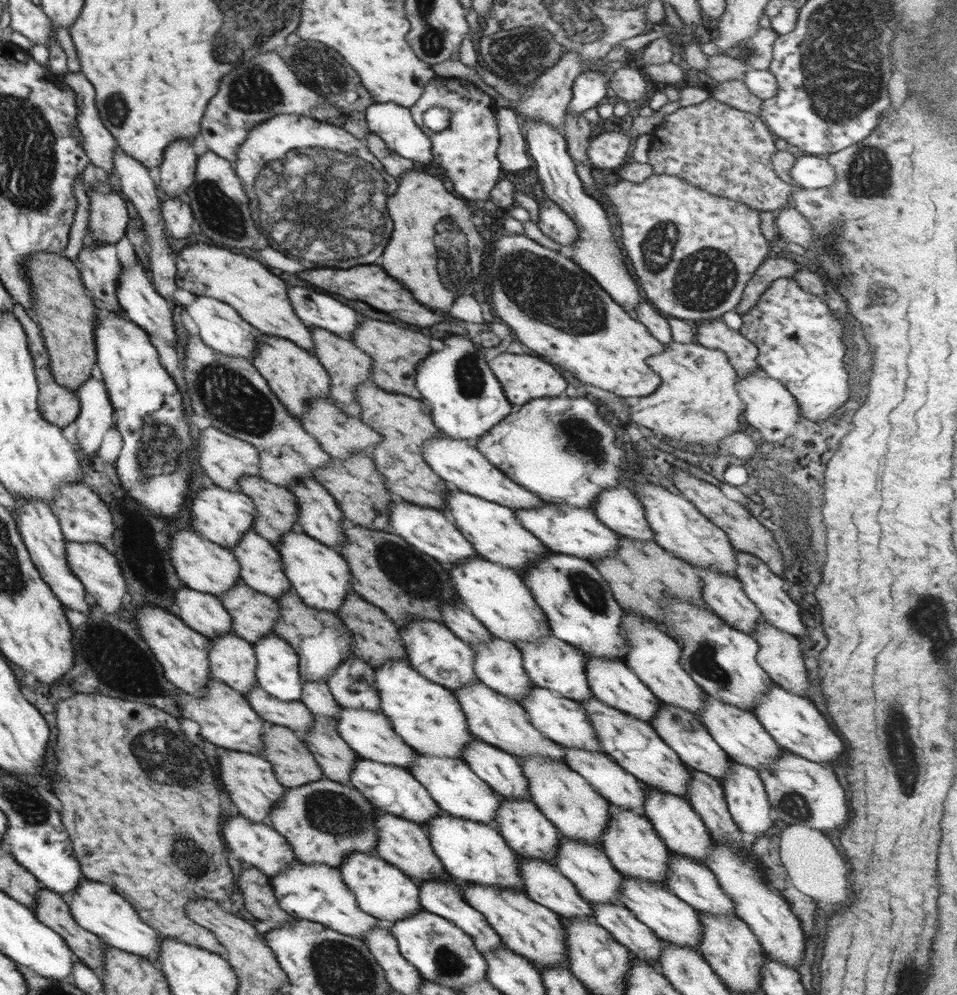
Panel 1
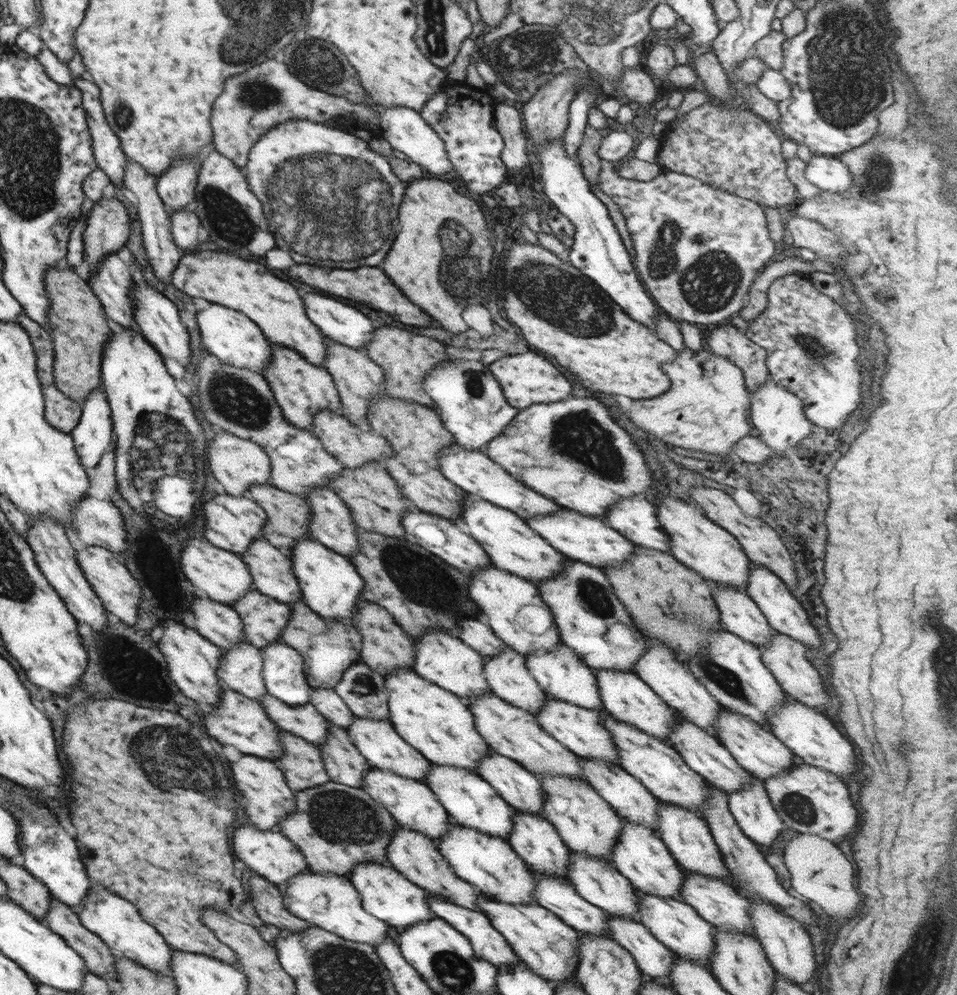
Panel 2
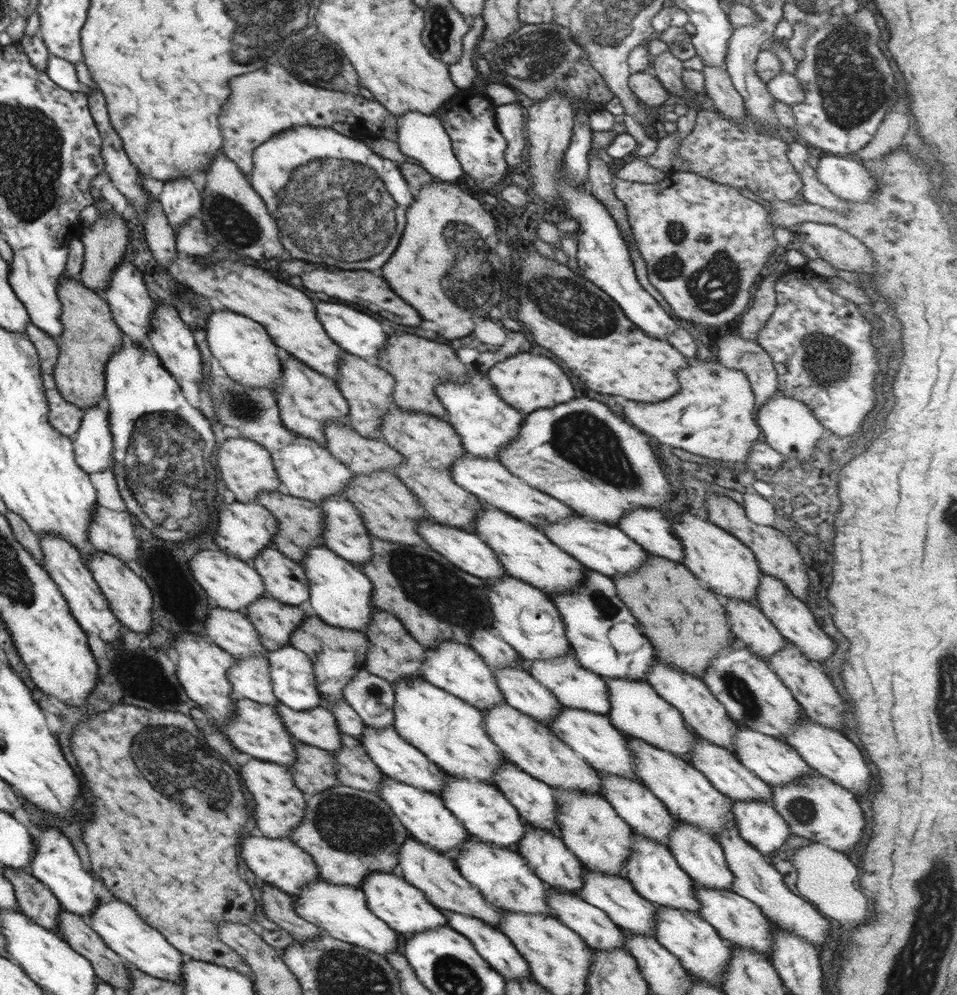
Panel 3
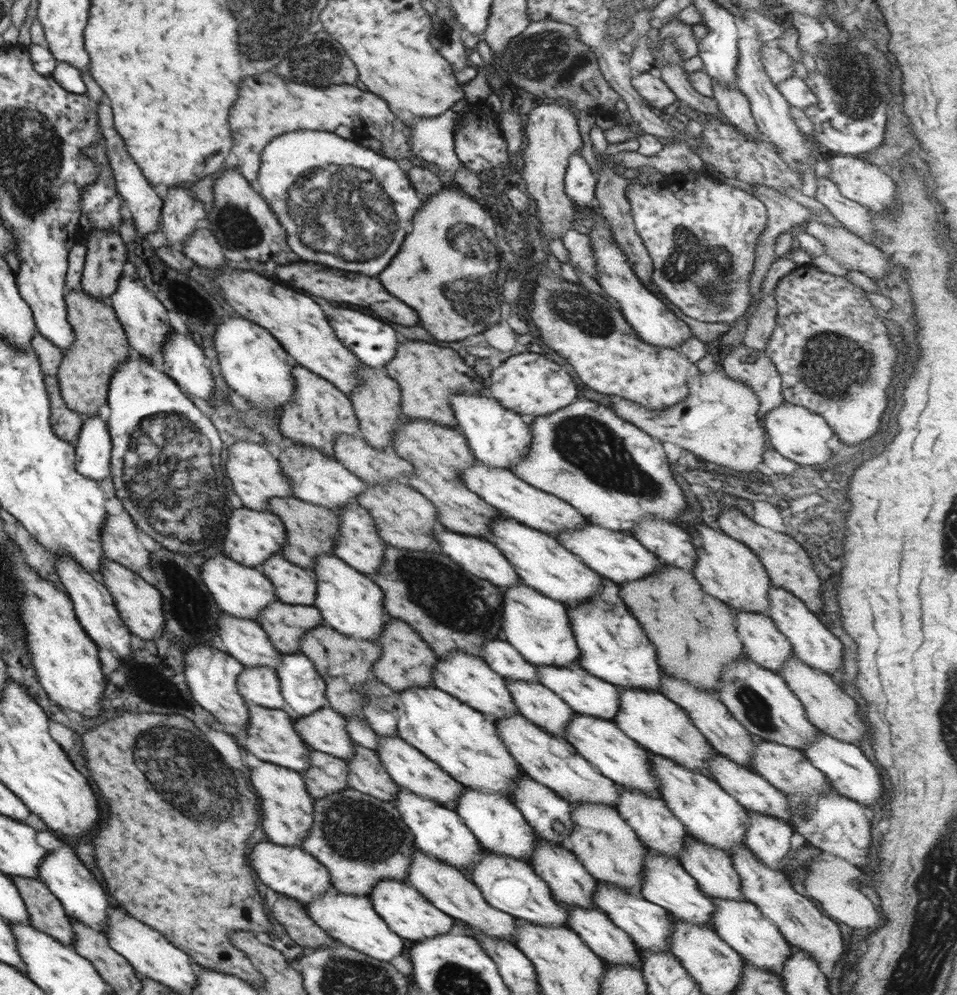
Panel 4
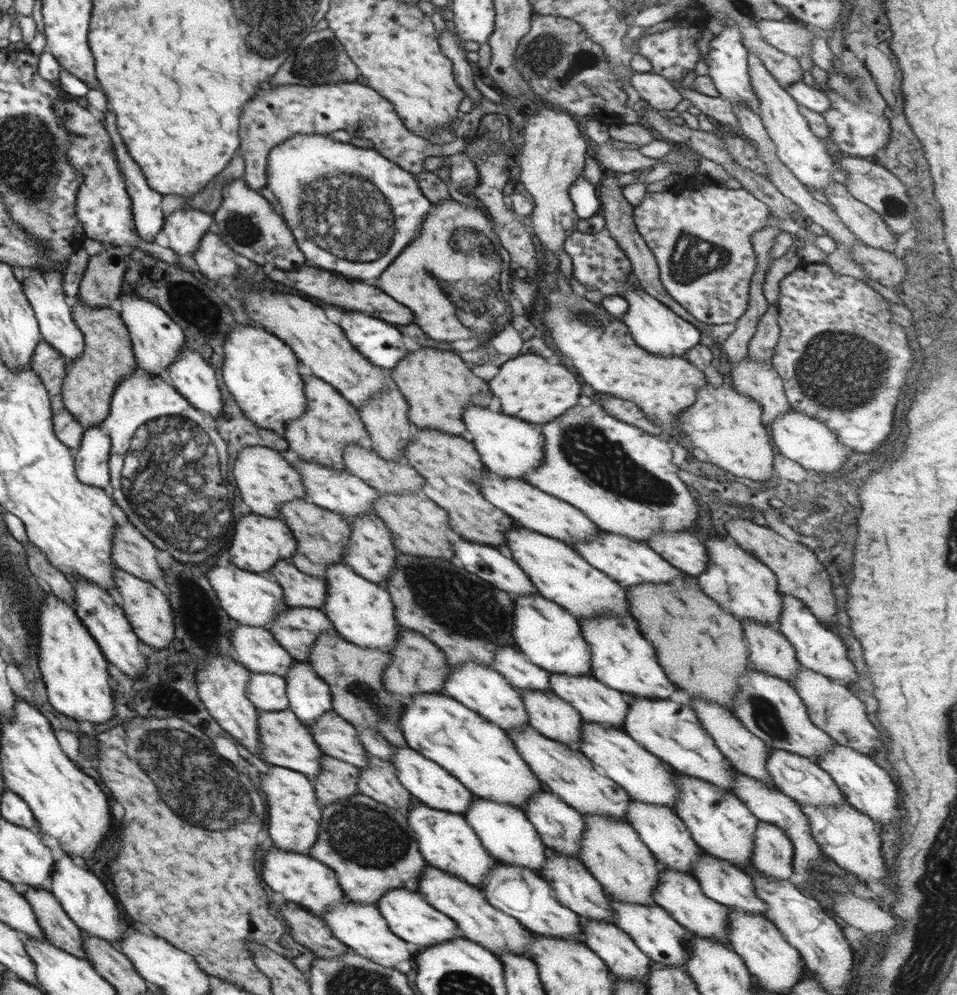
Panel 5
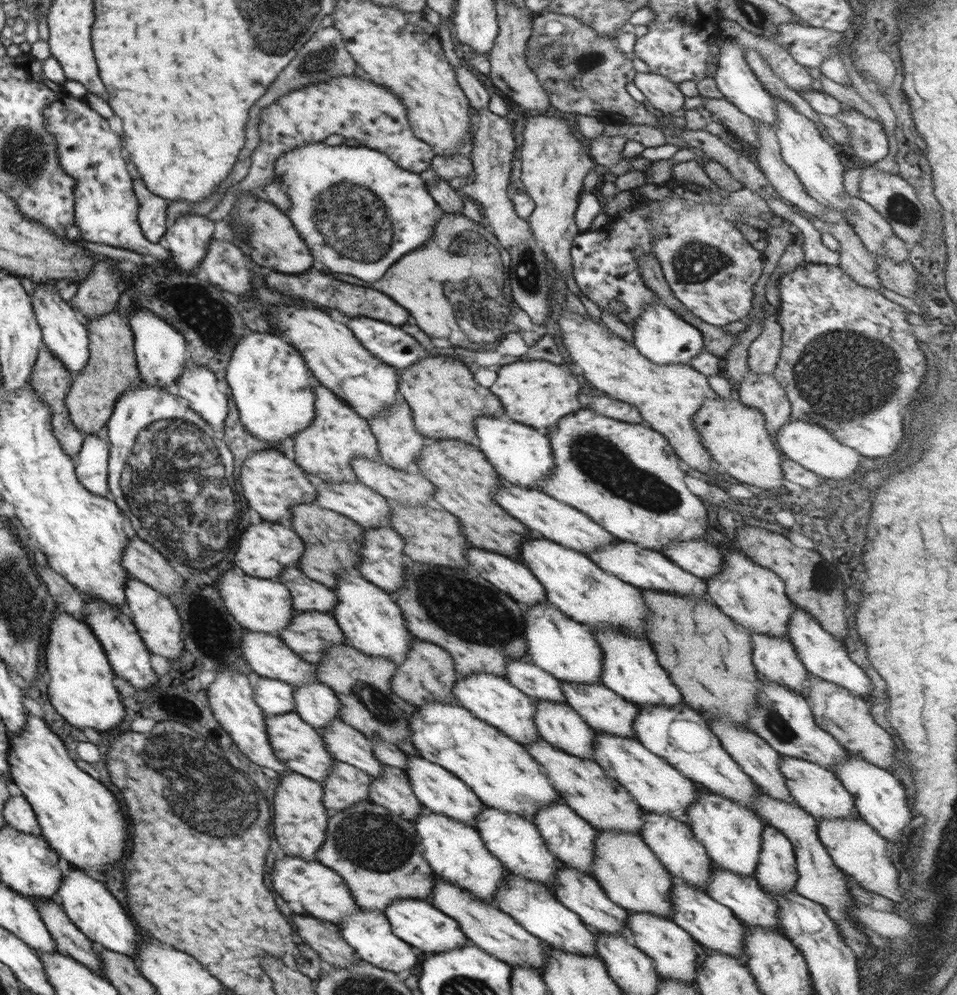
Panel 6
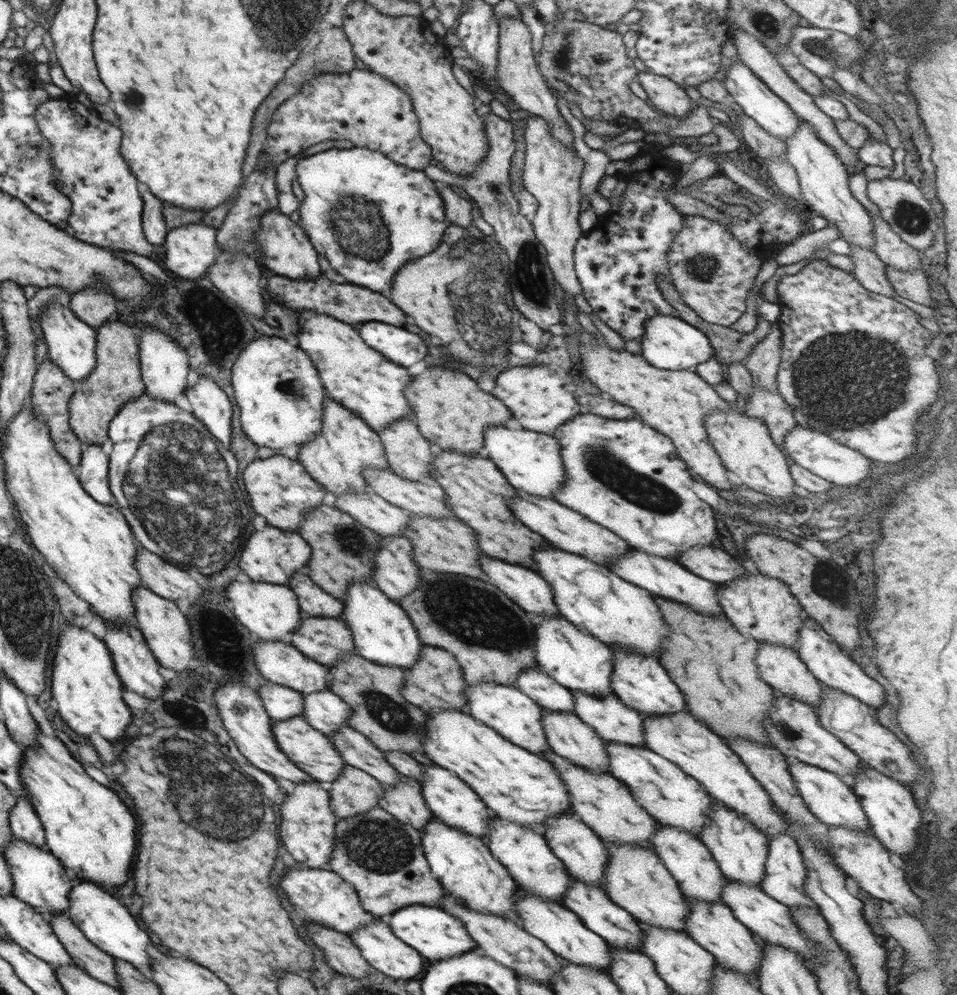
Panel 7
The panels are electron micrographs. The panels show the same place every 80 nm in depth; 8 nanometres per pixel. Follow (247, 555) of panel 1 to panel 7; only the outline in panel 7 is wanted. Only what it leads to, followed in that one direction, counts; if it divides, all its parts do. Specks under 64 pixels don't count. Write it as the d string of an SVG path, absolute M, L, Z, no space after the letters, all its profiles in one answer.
M306 571L292 575L287 586L296 593L299 607L305 616L338 619L343 613L343 602L314 584Z

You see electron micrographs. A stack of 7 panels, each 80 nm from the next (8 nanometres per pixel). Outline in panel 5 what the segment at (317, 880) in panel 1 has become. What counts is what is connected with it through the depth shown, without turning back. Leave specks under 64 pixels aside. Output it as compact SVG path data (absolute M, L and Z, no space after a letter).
M347 899L344 904L336 904L328 910L328 914L321 916L331 933L336 936L346 947L355 951L363 958L372 962L396 969L398 962L413 962L419 949L412 944L401 940L390 929L380 910L374 904L358 904Z

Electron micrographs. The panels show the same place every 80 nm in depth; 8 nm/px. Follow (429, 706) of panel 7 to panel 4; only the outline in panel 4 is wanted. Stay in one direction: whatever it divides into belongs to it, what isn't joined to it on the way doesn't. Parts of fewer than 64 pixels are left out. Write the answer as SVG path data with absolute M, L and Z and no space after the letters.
M388 618L376 642L381 647L380 658L374 661L373 676L387 684L393 692L412 687L433 686L432 669L440 657L420 638L420 635L404 621Z

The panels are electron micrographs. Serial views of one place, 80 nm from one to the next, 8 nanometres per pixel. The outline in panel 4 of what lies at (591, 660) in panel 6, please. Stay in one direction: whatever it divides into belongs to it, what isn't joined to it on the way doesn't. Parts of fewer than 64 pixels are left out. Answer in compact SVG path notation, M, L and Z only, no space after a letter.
M518 583L503 589L503 637L530 663L567 667L579 665L581 652L572 632L566 606L536 589Z

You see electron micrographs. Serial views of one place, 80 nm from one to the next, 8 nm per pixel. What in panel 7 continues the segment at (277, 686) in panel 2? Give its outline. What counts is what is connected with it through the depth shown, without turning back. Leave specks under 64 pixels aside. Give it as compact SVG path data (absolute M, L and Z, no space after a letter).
M330 689L303 694L303 716L312 728L319 730L329 738L347 724L352 709Z

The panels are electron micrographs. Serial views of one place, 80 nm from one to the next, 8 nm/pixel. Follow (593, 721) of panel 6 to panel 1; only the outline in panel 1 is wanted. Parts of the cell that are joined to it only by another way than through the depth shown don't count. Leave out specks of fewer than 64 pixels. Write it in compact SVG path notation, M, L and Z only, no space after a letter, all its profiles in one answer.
M552 634L548 635L547 639L516 645L523 657L524 670L534 685L576 702L594 697L588 686L588 677L586 677L585 671L586 654L582 650L569 645L568 642L560 640Z

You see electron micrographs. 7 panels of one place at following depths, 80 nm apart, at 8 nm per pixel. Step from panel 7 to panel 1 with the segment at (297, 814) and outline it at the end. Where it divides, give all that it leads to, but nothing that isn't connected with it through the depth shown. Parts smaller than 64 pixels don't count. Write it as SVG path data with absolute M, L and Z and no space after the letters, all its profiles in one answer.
M228 751L218 757L219 780L223 790L237 806L238 814L251 821L269 823L269 812L283 799L286 787L277 780L272 765L264 756L240 751Z

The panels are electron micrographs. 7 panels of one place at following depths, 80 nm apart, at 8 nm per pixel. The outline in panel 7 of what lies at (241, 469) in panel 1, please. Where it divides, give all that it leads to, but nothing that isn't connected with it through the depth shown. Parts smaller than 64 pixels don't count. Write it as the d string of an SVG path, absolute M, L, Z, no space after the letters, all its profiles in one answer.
M273 455L262 460L257 458L250 462L242 474L242 482L255 512L264 516L268 525L282 528L284 532L299 533L303 514L322 505L322 498L326 493L319 488L319 483L308 475L300 462L290 460L284 455Z

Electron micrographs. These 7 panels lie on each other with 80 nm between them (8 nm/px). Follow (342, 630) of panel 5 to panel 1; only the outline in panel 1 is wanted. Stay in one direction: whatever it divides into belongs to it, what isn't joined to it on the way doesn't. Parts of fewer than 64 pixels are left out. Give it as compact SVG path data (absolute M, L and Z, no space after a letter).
M295 530L284 534L284 538L280 540L280 544L276 545L278 554L281 556L284 572L291 582L292 590L304 601L308 606L322 609L328 612L338 612L344 597L351 588L351 572L346 560L334 548L330 548L321 544L318 540L314 540L301 531Z

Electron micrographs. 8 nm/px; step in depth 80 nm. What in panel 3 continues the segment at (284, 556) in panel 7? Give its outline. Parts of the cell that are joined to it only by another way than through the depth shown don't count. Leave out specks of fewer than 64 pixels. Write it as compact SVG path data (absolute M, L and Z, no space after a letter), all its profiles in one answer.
M223 502L216 508L218 526L214 534L216 548L251 564L263 548L274 547L274 538L278 532L274 515L259 503Z

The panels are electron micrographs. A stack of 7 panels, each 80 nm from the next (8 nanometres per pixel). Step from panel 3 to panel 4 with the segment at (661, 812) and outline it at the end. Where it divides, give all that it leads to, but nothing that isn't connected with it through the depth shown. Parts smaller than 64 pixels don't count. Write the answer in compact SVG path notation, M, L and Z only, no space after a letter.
M616 785L619 788L619 799L615 808L619 815L635 830L641 842L660 854L679 860L683 851L683 840L688 832L680 820L666 806L665 801L624 785Z

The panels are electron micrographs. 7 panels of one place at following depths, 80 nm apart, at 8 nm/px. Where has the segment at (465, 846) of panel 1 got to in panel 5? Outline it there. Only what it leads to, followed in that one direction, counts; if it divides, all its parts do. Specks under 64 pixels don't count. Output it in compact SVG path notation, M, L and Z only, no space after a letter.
M498 861L491 868L488 880L484 881L484 894L487 902L497 910L516 918L524 928L537 935L552 936L560 940L585 942L586 936L580 928L581 918L556 900L552 888L538 873L529 868Z

